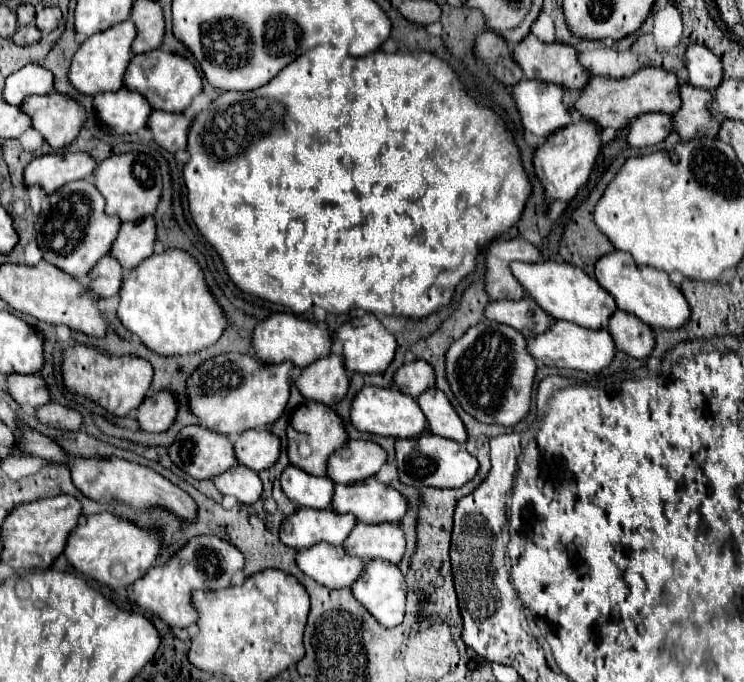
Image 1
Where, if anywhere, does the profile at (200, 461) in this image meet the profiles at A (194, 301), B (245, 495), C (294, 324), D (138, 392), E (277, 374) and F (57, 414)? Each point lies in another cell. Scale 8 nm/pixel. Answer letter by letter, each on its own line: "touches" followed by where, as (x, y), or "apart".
A: apart
B: touches (225, 471)
C: apart
D: apart
E: touches (216, 430)
F: apart

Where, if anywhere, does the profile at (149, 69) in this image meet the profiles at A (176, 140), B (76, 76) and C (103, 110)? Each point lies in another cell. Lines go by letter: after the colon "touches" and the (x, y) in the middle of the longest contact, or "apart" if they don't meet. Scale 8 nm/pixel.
A: touches (168, 111)
B: touches (126, 71)
C: touches (142, 95)

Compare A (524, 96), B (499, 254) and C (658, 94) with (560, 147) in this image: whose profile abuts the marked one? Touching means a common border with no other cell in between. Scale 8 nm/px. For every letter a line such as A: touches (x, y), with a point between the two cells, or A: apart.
A: touches (557, 129)
B: apart
C: touches (592, 121)

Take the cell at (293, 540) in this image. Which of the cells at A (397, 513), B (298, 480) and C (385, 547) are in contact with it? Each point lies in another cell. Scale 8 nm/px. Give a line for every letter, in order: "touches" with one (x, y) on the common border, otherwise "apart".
A: touches (345, 512)
B: touches (314, 508)
C: touches (349, 533)

